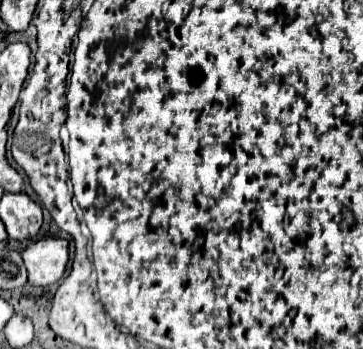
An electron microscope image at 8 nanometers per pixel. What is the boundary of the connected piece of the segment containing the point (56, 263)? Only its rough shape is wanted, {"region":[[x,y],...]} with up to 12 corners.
{"region":[[42,238],[22,252],[28,282],[64,276],[68,240]]}

